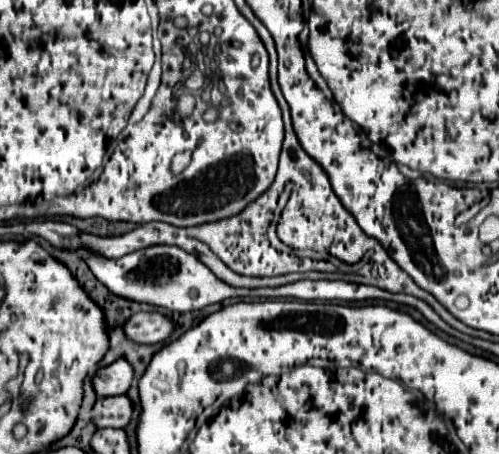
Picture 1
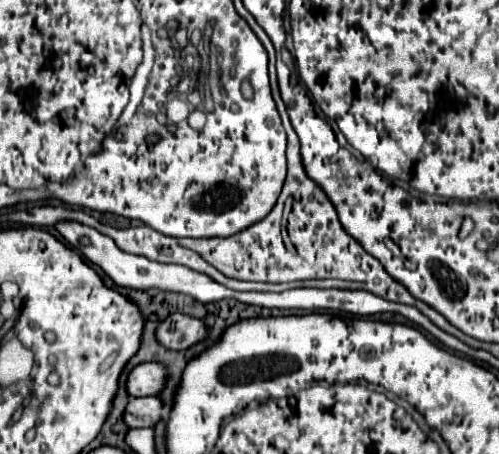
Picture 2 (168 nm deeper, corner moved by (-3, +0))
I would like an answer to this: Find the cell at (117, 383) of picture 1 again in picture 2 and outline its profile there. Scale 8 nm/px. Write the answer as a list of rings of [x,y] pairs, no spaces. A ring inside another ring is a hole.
[[[141,363],[135,365],[127,375],[127,393],[129,397],[145,397],[161,391],[165,383],[165,369],[159,363]]]

